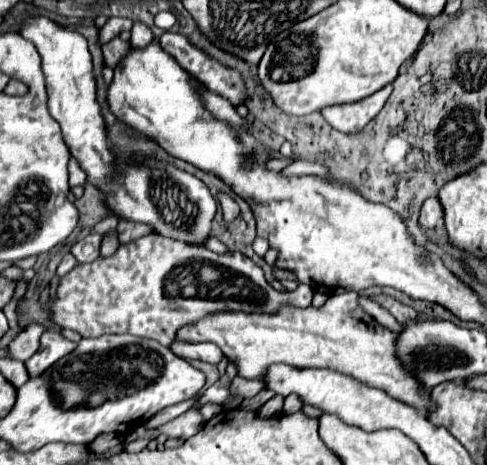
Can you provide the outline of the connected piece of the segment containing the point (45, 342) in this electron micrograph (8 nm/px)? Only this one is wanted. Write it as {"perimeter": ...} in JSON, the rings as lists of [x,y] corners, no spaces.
{"perimeter":[[[44,333],[40,337],[40,349],[24,363],[30,377],[42,375],[50,365],[54,365],[60,357],[68,355],[76,343],[62,337],[62,333]]]}

